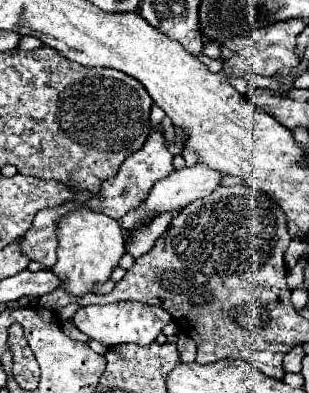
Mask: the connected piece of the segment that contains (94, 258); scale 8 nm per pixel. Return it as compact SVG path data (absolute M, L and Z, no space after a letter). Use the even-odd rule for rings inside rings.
M79 209L61 217L57 225L57 239L57 263L51 267L51 271L61 279L61 289L75 297L93 293L95 285L107 283L113 269L119 267L119 261L125 255L125 241L119 223L103 213L99 215L87 209Z

